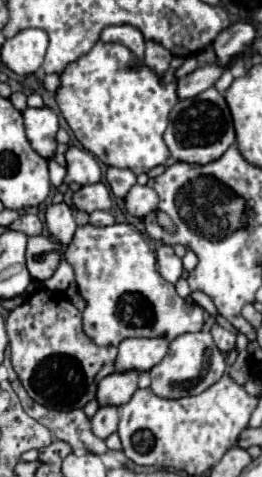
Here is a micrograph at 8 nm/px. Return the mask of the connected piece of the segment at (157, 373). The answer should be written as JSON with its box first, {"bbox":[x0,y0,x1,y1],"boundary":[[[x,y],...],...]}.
{"bbox":[151,330,227,398],"boundary":[[[201,330],[195,334],[183,334],[171,342],[167,356],[157,366],[151,368],[151,390],[157,396],[165,398],[183,398],[201,394],[211,384],[215,384],[225,374],[225,370],[227,370],[225,354],[215,346],[213,336],[209,332]]]}

